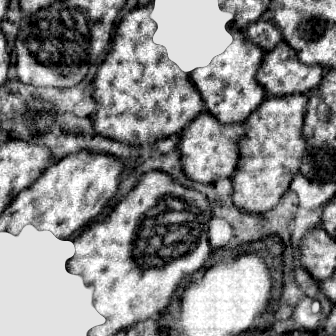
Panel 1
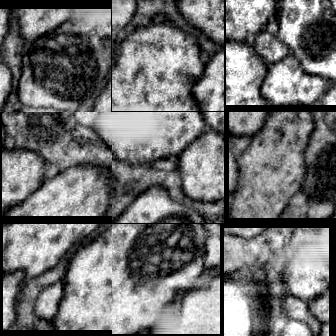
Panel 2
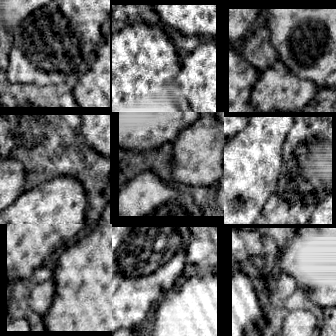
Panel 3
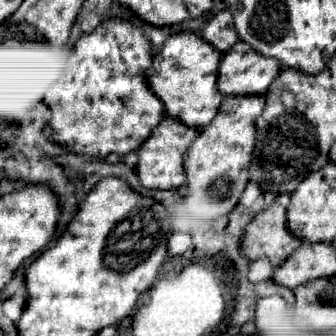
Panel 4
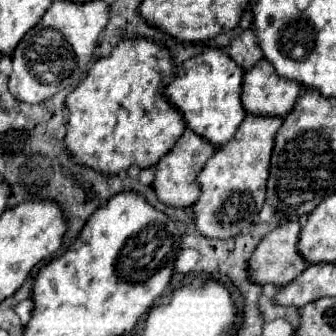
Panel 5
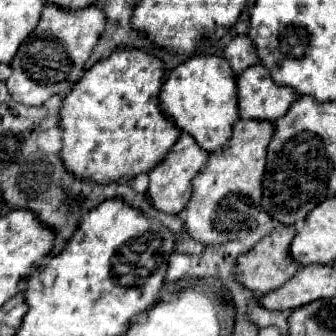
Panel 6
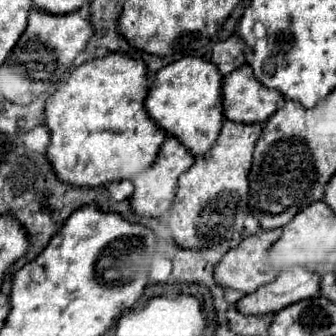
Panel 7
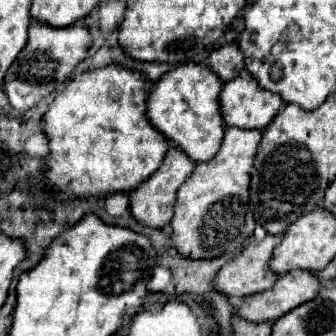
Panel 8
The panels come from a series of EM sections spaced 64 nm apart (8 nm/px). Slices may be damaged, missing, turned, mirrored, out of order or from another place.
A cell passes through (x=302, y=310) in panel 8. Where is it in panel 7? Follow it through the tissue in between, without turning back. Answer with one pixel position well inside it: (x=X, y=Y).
(x=297, y=331)

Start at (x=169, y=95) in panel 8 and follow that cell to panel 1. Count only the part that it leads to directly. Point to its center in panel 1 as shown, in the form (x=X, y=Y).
(x=226, y=74)

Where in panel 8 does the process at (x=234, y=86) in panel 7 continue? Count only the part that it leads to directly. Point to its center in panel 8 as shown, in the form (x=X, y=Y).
(x=244, y=104)

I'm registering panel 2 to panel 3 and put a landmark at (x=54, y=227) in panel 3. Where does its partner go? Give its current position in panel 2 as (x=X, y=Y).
(x=56, y=238)

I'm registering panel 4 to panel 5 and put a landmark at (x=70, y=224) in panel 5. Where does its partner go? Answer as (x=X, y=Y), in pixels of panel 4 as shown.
(x=51, y=221)

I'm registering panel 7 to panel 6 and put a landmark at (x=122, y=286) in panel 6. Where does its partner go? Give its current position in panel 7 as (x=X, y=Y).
(x=112, y=283)

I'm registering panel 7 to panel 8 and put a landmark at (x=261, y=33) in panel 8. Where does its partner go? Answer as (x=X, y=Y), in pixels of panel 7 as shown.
(x=255, y=32)

